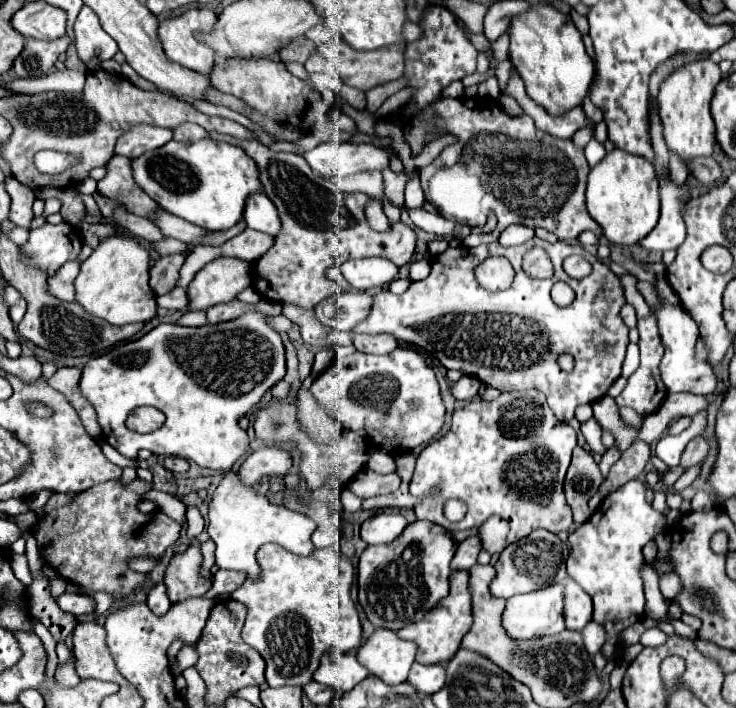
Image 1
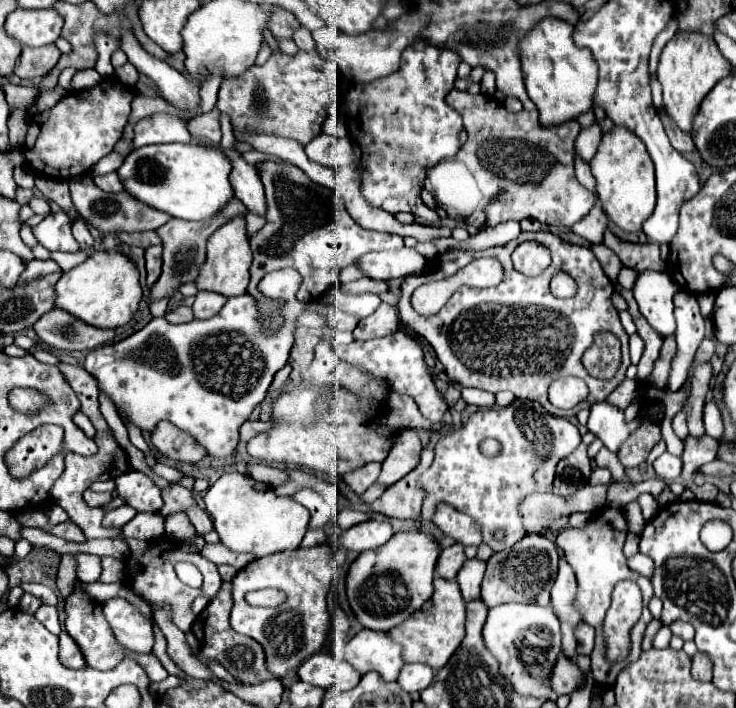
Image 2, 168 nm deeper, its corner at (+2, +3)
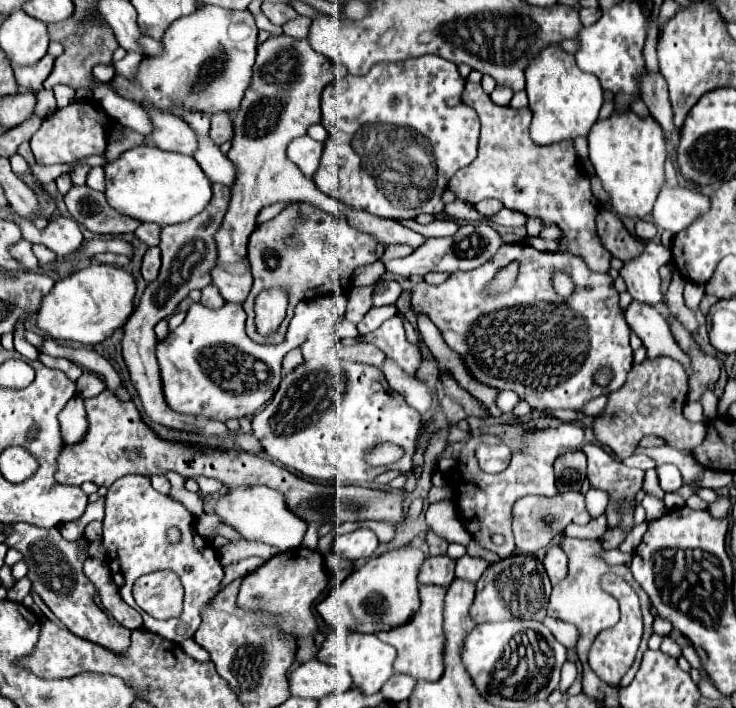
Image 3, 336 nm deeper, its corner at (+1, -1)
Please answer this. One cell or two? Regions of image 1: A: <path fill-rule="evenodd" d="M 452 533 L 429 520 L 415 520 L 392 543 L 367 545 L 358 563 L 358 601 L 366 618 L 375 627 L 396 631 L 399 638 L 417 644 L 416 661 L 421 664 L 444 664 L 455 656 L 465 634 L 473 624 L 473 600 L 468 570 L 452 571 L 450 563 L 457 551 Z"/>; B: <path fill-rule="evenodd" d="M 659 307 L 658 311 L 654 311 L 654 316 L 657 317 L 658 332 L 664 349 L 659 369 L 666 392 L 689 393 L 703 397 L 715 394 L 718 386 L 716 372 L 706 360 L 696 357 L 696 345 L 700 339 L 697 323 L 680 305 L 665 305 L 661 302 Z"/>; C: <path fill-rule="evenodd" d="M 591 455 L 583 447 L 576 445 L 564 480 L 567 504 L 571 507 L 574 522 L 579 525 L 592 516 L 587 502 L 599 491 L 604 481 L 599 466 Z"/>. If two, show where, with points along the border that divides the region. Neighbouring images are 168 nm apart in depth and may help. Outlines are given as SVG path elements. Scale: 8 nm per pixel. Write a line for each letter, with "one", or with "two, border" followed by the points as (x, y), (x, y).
A: two, border (452, 571), (448, 577), (448, 594), (418, 621), (408, 623), (396, 631)
B: one
C: one

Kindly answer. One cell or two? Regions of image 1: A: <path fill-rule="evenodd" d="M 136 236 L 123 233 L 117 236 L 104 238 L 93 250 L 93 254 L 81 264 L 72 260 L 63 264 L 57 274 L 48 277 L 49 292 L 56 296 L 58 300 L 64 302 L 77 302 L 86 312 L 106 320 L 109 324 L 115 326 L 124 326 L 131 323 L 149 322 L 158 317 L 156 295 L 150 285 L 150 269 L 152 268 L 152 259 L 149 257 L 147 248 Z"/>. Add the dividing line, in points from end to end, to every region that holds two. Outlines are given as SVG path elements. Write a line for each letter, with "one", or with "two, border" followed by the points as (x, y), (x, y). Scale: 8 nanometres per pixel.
A: two, border (80, 264), (78, 274), (73, 280), (76, 300)

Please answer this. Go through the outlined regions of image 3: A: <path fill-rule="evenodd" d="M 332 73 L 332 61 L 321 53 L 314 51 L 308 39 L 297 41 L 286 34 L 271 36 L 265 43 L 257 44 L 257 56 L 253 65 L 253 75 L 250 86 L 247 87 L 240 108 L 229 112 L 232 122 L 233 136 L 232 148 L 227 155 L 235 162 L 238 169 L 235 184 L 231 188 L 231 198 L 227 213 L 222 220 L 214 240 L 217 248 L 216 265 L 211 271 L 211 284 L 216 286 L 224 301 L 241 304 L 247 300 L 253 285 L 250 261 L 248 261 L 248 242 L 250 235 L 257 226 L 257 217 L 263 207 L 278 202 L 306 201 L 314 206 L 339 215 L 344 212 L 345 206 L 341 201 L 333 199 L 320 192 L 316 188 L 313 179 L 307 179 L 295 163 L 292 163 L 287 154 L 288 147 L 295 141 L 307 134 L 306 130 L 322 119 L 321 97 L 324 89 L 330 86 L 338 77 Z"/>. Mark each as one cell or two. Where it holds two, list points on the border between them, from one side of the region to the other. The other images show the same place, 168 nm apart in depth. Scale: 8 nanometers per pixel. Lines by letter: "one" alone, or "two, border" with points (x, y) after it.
A: one

